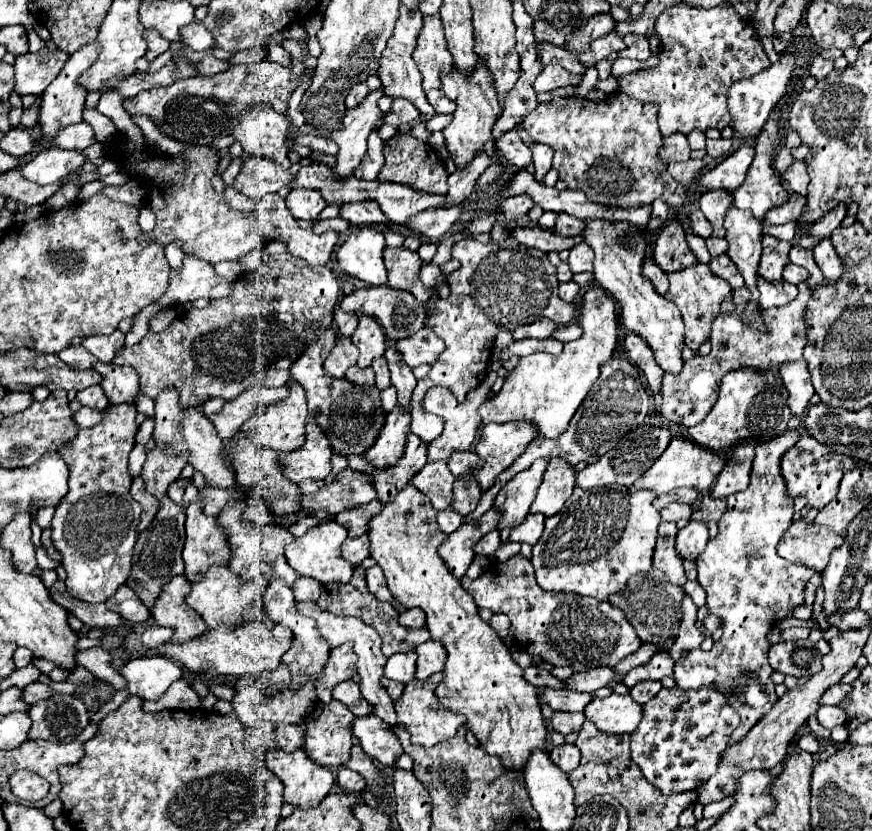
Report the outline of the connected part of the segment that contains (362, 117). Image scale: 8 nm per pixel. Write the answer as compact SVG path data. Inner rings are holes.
M382 87L372 91L364 103L360 103L360 107L348 109L342 121L342 129L330 135L330 139L340 147L336 163L330 169L336 171L340 179L350 177L352 171L360 165L360 159L366 155L366 139L382 119L382 111L378 107L380 97L384 97Z

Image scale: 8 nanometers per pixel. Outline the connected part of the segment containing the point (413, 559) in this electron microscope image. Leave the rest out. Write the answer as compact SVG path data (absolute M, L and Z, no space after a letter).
M412 483L396 495L392 503L368 523L370 555L378 561L392 595L408 609L418 607L426 613L426 629L432 639L440 641L448 651L444 663L444 679L436 687L442 707L464 713L470 731L490 755L498 755L508 769L522 769L532 749L546 745L546 727L536 699L536 687L524 677L514 663L508 647L498 633L480 619L474 599L464 591L446 563L438 555L438 547L446 539L436 525L436 509L428 497L420 495Z

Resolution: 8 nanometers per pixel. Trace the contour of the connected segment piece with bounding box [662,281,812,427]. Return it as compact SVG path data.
M806 281L798 283L798 297L792 303L788 303L784 307L760 309L760 319L764 323L764 329L760 331L760 329L746 325L740 319L744 313L744 307L748 305L750 291L746 287L734 289L732 299L734 299L736 309L730 315L720 313L712 323L712 335L710 335L712 351L710 351L710 355L706 355L706 357L696 355L694 359L686 361L678 375L664 375L664 381L662 381L662 399L664 399L662 415L668 421L678 423L682 427L698 425L712 411L712 407L718 399L720 379L728 371L752 367L756 371L772 371L774 375L778 375L782 363L800 359L802 349L808 343L808 337L806 337L808 327L806 327L804 311L806 311L806 303L810 297L812 297L810 285Z

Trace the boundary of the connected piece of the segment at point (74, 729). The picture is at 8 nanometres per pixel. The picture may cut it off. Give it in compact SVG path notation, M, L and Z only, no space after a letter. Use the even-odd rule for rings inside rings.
M56 693L30 707L32 729L28 739L44 739L52 743L74 741L88 725L88 711L78 697Z

